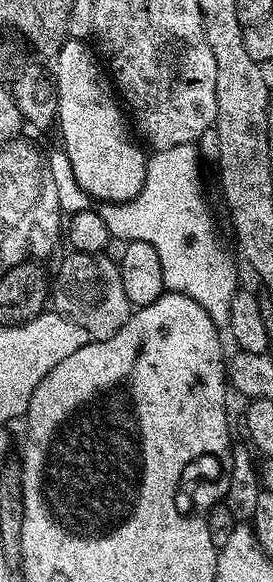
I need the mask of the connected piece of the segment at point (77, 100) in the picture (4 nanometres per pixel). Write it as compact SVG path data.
M68 39L53 57L55 111L63 149L76 183L89 196L96 197L99 203L132 201L145 181L148 154L143 153L144 146L133 136L108 70L101 64L96 50L88 45Z

